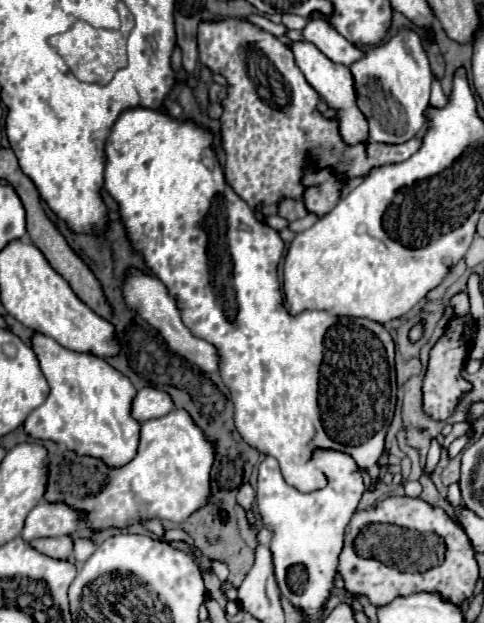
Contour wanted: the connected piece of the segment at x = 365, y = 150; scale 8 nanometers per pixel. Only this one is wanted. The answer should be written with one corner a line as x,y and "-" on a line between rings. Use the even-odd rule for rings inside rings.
226,17
222,21
202,21
198,27
198,53
200,61
212,71
220,73
228,81
228,95
222,101
224,113
220,117
220,135
222,149
226,153
226,181
236,191
240,199
244,199
250,207
256,205
276,205
282,197
302,199
304,187
300,185
302,165
306,157
312,157
318,167
334,167
340,173
346,173
350,179
366,175
374,167
402,163
412,157
420,145
422,135
410,139
402,145
384,145
384,143
368,143
368,147
348,147
340,143
336,123
318,113
318,93
308,85
302,71
296,65
292,49
284,45
272,33
256,27
248,19

